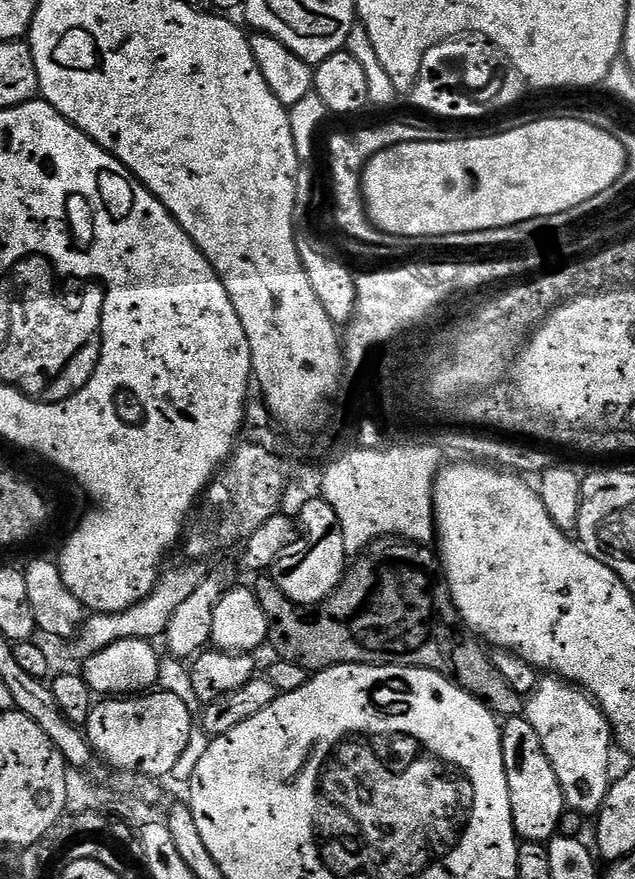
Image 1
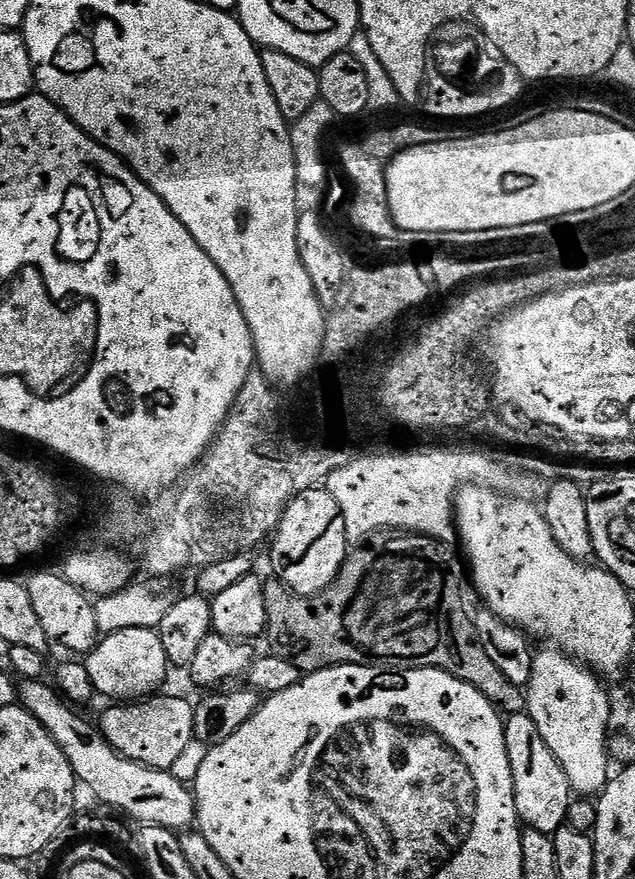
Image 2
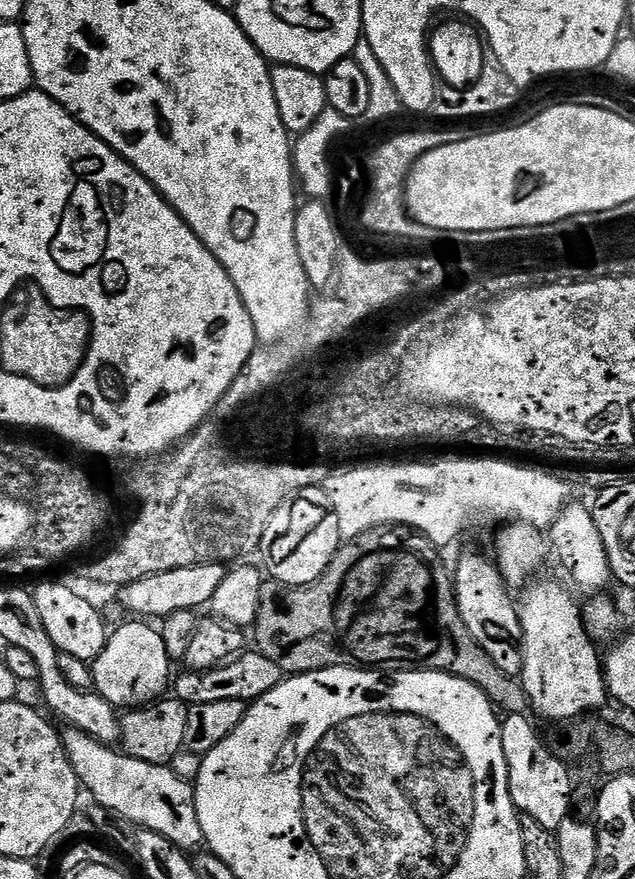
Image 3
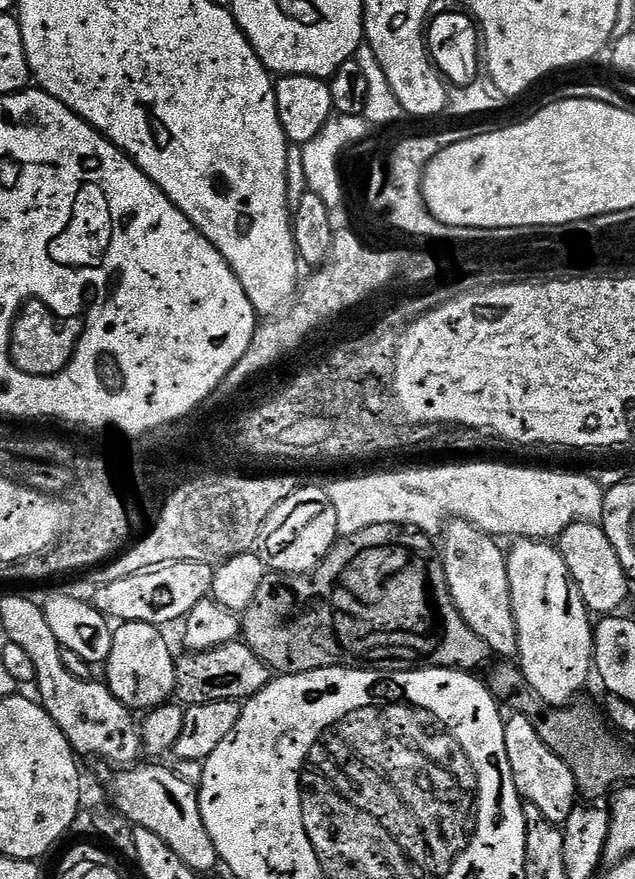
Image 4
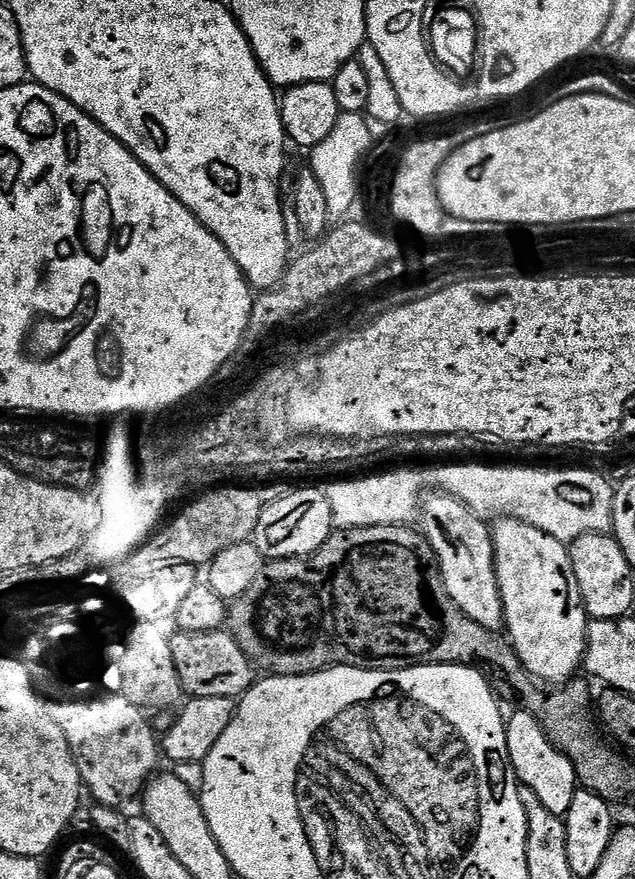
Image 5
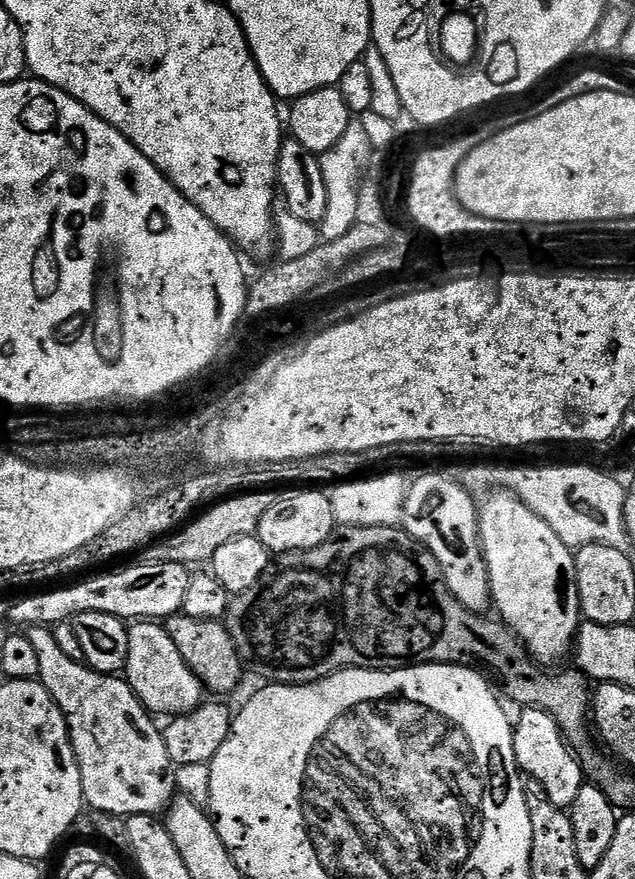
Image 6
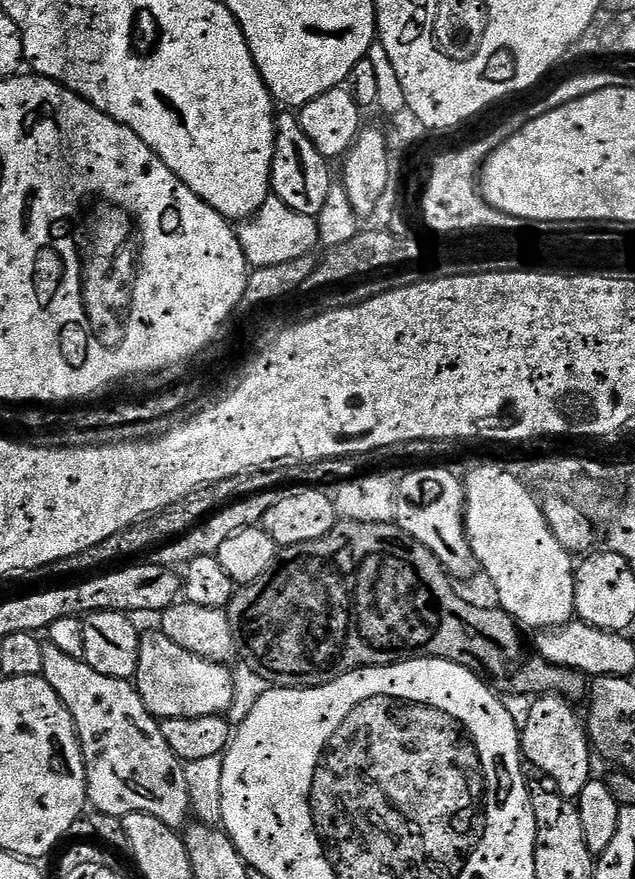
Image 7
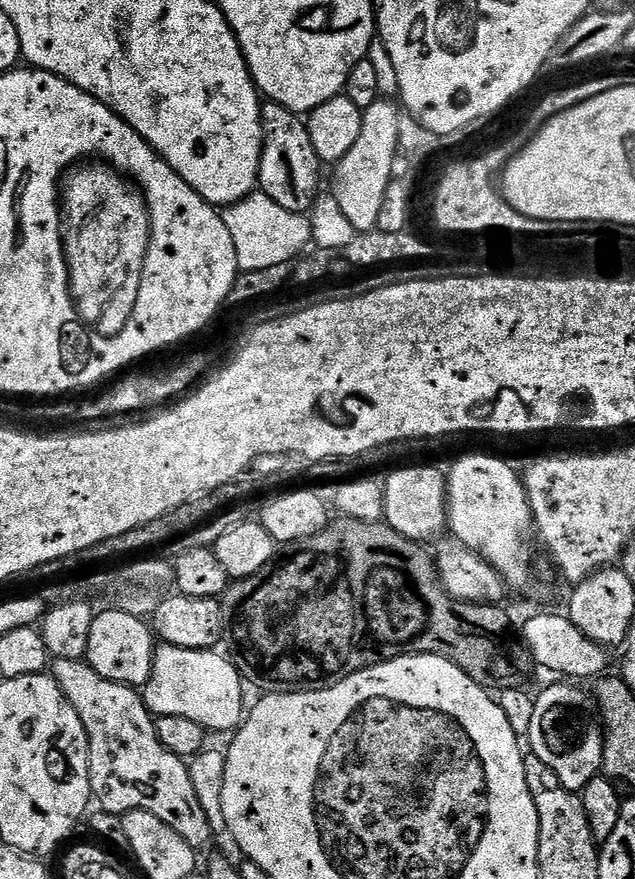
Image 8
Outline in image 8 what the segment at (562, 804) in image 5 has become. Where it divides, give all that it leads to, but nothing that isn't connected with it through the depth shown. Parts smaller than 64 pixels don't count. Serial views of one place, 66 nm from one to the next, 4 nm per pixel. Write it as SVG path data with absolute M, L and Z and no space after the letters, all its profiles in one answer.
M560 682L564 684L552 684L536 701L532 704L532 717L528 720L528 740L526 736L526 744L530 747L531 755L542 758L542 762L546 762L546 766L550 766L550 770L554 770L554 774L558 774L558 782L562 782L562 786L566 786L566 790L571 792L583 793L584 787L596 776L601 775L602 769L604 767L604 729L601 725L600 718L598 715L598 709L596 707L596 701L591 695L588 696L583 692L583 687L577 686L572 682Z

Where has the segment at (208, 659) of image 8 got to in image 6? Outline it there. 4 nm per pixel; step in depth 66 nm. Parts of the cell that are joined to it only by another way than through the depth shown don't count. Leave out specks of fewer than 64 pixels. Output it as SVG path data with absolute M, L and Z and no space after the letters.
M136 622L129 627L126 679L144 707L157 717L184 716L206 700L204 685L186 666L182 654L178 654L167 627L156 622Z

